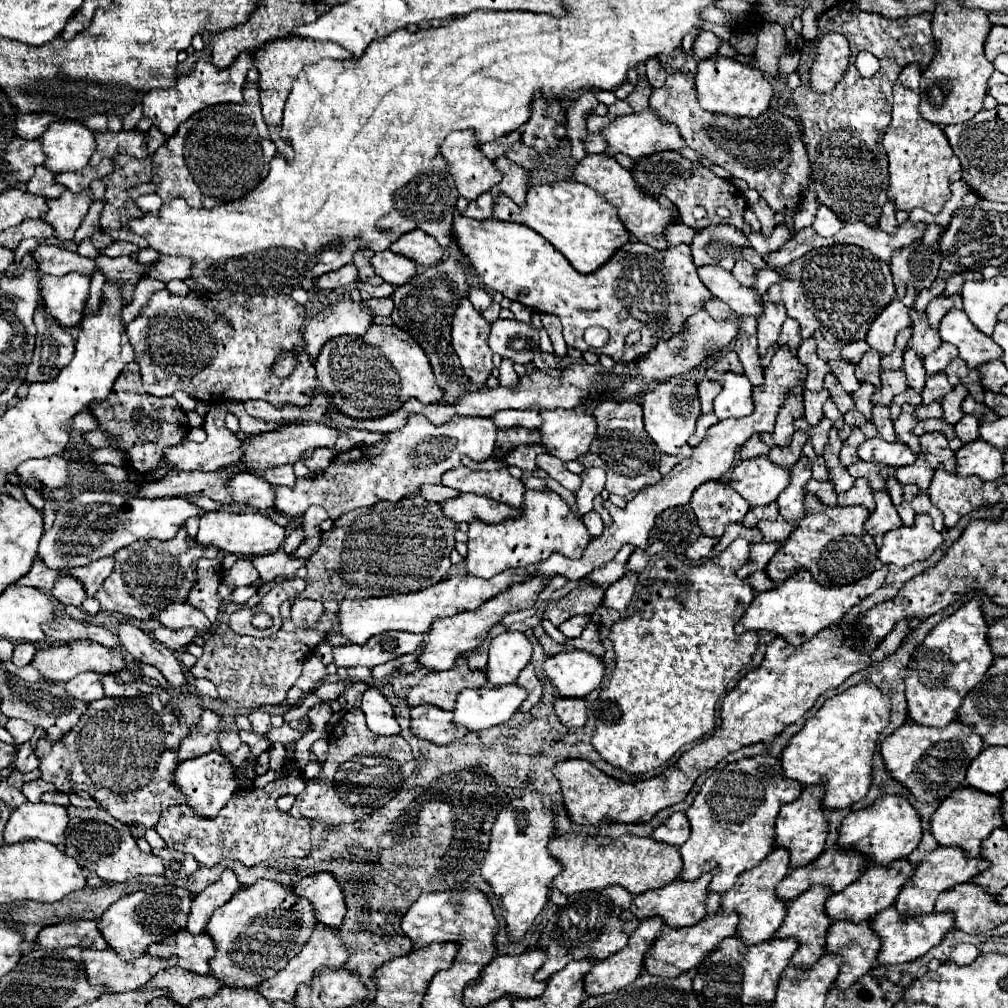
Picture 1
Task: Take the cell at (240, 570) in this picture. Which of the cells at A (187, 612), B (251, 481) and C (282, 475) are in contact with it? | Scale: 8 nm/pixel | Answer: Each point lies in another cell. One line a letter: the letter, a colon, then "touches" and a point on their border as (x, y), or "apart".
A: apart
B: apart
C: apart

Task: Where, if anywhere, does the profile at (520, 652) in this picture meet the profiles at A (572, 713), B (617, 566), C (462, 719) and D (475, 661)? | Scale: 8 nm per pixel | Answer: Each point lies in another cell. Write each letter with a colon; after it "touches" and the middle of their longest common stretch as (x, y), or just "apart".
A: apart
B: apart
C: touches (501, 685)
D: touches (487, 659)

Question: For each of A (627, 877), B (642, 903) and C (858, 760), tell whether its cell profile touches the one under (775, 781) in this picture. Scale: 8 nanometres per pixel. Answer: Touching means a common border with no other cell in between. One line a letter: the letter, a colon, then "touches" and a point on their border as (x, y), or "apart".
A: touches (681, 861)
B: touches (699, 877)
C: touches (786, 776)

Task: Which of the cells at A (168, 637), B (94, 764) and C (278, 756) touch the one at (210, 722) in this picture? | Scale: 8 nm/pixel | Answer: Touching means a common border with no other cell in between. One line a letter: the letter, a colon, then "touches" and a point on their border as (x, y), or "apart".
A: apart
B: touches (188, 736)
C: apart

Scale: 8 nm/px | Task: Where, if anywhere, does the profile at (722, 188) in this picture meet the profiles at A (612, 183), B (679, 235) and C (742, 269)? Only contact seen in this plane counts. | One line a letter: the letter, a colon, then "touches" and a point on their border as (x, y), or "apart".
A: touches (639, 187)
B: touches (687, 225)
C: apart

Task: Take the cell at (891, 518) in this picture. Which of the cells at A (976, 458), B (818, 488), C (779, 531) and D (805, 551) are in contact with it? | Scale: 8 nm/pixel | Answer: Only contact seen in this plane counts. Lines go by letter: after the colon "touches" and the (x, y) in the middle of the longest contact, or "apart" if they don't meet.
A: apart
B: apart
C: apart
D: touches (864, 526)

